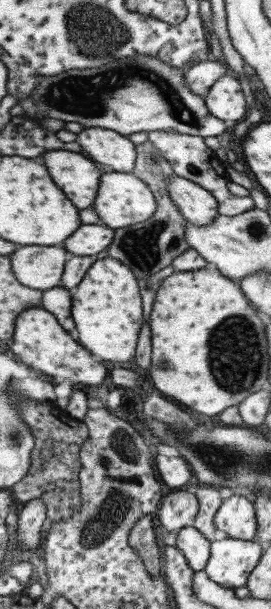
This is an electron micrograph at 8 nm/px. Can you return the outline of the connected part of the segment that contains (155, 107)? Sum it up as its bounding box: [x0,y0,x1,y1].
[29,54,232,138]

